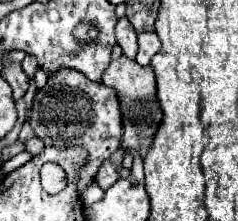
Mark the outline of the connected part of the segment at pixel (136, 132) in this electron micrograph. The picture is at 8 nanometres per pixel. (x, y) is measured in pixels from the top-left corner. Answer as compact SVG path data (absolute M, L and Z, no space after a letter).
M121 55L119 59L113 59L109 67L105 69L105 75L101 79L103 85L113 87L119 95L121 109L123 109L123 123L125 123L125 137L123 137L123 149L135 149L145 157L145 151L149 149L153 131L157 129L157 123L161 123L161 109L157 107L157 91L155 91L155 75L151 67L143 67L137 61Z

